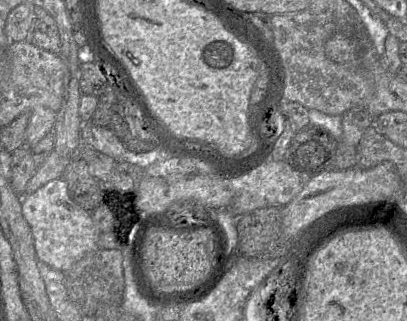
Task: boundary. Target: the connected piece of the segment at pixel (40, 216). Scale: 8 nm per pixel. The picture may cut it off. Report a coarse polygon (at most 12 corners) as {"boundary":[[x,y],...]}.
{"boundary":[[63,178],[22,195],[36,256],[67,271],[97,248]]}

